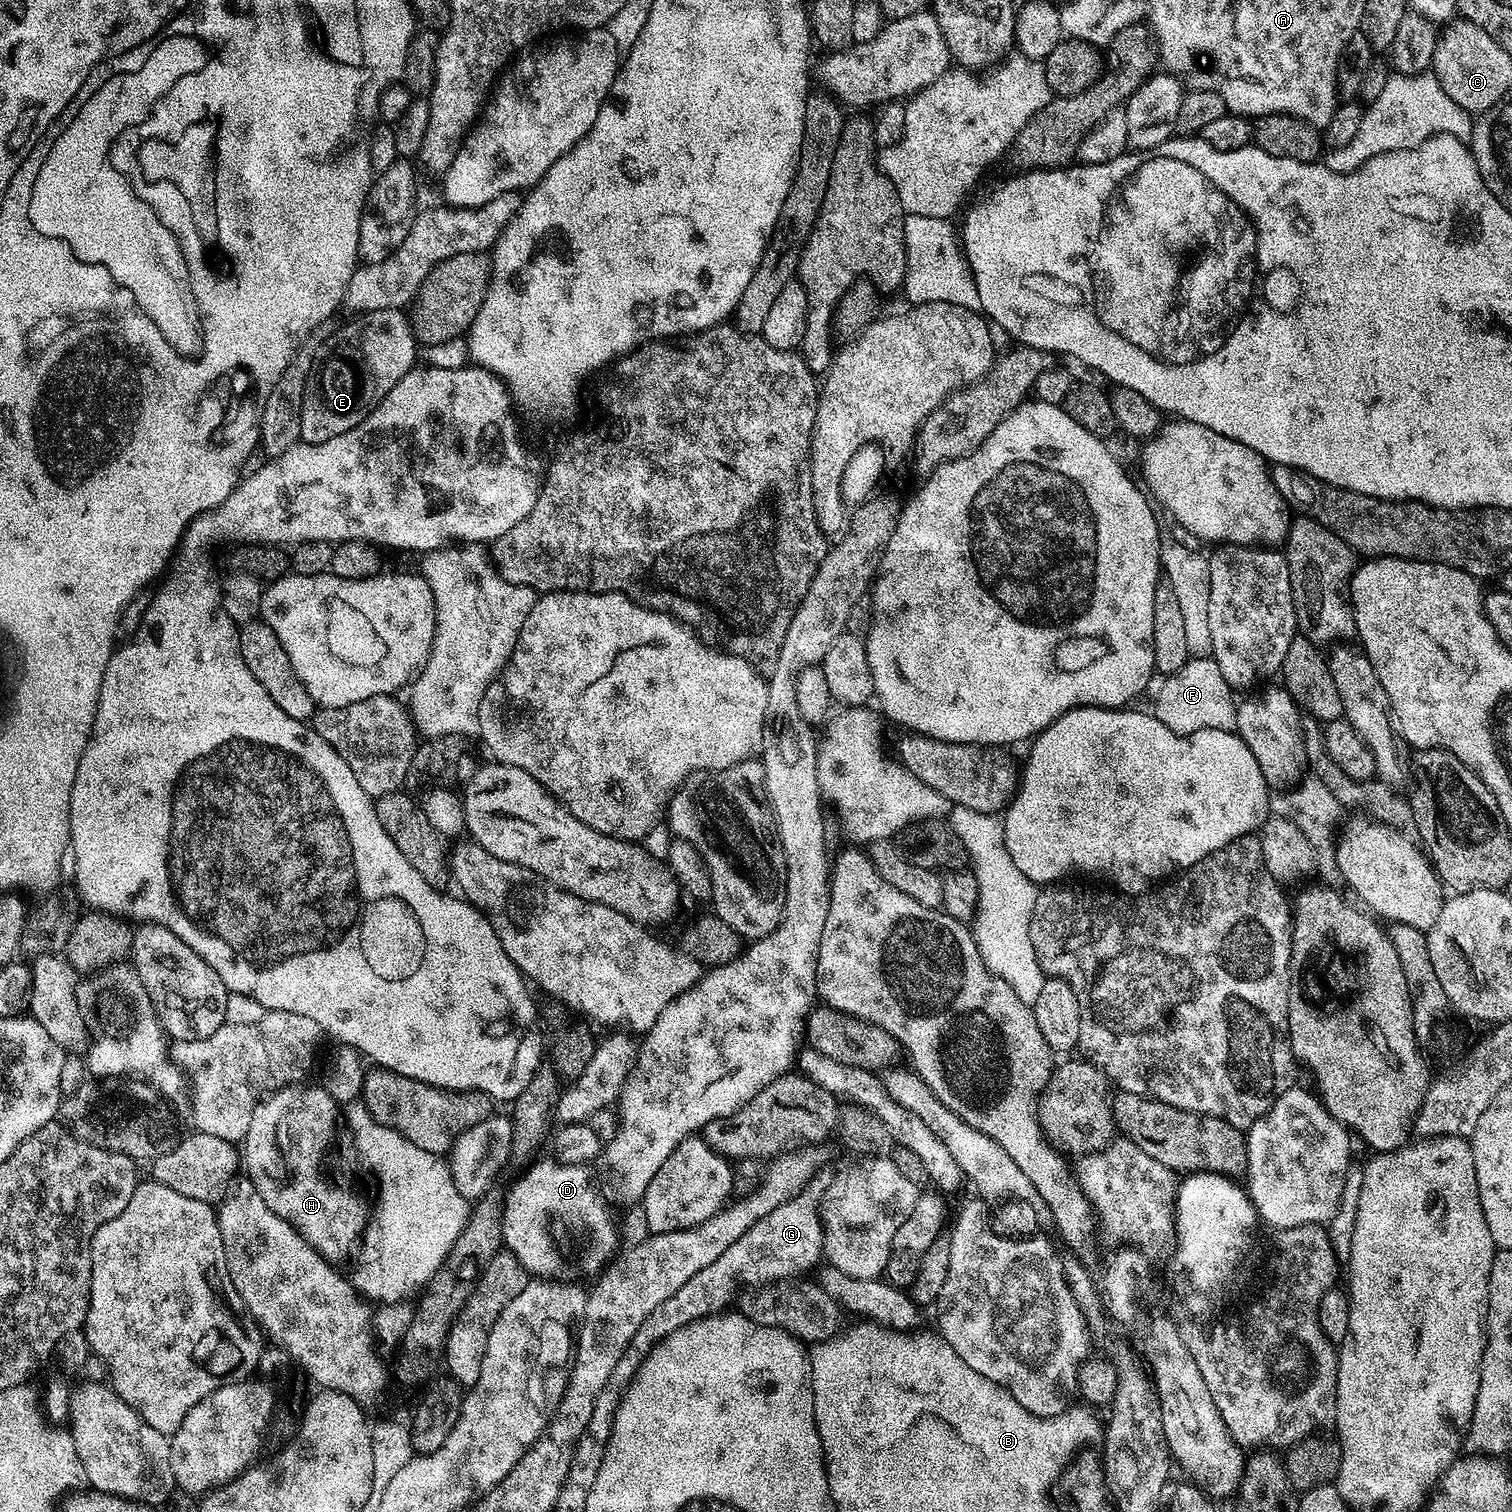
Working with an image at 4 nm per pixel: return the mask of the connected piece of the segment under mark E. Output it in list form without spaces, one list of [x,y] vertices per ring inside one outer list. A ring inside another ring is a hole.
[[[399,308],[365,312],[342,325],[311,357],[312,368],[302,398],[301,441],[321,444],[354,430],[400,379],[417,367],[416,348],[412,321]]]

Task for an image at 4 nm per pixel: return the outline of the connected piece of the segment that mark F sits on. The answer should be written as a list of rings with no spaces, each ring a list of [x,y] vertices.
[[[1211,657],[1190,658],[1183,668],[1162,681],[1152,714],[1172,733],[1188,736],[1199,729],[1231,729],[1235,725],[1237,703],[1233,689],[1222,678],[1221,670]]]

